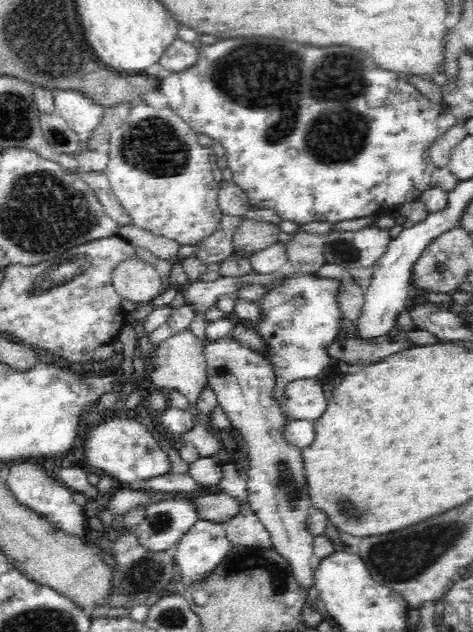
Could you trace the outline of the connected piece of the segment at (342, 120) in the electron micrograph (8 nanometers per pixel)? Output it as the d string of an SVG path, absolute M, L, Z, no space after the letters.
M226 38L218 40L212 46L204 46L198 52L196 64L190 68L167 73L159 80L158 89L168 99L168 107L181 116L188 126L198 134L207 134L215 142L220 142L227 156L227 166L233 172L233 181L248 195L252 207L272 209L282 217L299 226L314 220L324 220L332 224L352 218L373 216L390 206L400 206L413 202L427 188L430 178L436 169L431 162L429 148L446 132L451 123L456 124L456 117L451 117L443 104L432 102L408 82L409 73L390 72L390 69L376 68L362 50L352 50L348 46L302 46L294 42L274 40L274 38Z

